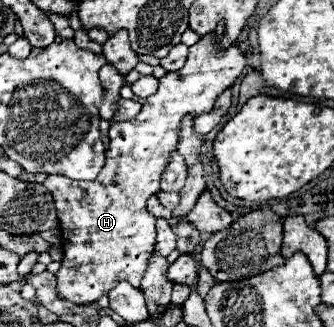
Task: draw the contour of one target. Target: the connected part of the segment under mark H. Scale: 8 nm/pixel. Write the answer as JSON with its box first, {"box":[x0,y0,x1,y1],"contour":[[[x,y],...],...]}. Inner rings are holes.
{"box":[44,23,246,303],"contour":[[[218,23],[216,31],[212,35],[204,35],[196,45],[190,47],[188,59],[180,71],[170,71],[160,79],[158,91],[146,99],[142,105],[142,111],[136,115],[134,121],[120,121],[112,123],[108,137],[110,137],[110,151],[106,153],[106,163],[100,171],[100,175],[94,181],[72,181],[64,175],[48,175],[44,185],[50,189],[58,219],[60,219],[60,243],[62,243],[62,267],[56,273],[58,279],[58,295],[64,297],[70,303],[94,303],[102,295],[106,295],[116,283],[128,281],[132,287],[140,287],[148,255],[154,249],[156,241],[156,217],[148,215],[146,199],[160,191],[160,175],[164,173],[164,167],[172,153],[176,151],[178,135],[180,135],[180,121],[186,113],[200,115],[214,107],[216,97],[230,87],[238,75],[242,73],[246,65],[246,55],[240,51],[240,47],[234,43],[228,49],[220,49],[220,35],[224,33],[224,23]]]}

